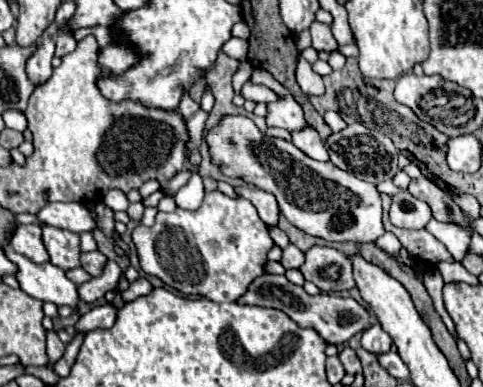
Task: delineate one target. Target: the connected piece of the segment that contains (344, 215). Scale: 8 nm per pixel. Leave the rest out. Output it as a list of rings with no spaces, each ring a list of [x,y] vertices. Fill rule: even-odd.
[[[224,117],[206,137],[216,165],[230,177],[242,177],[248,183],[272,193],[284,217],[300,231],[334,243],[374,243],[382,233],[380,193],[372,183],[356,179],[336,165],[306,157],[284,139],[262,135],[248,117]],[[292,175],[292,193],[290,193]]]

